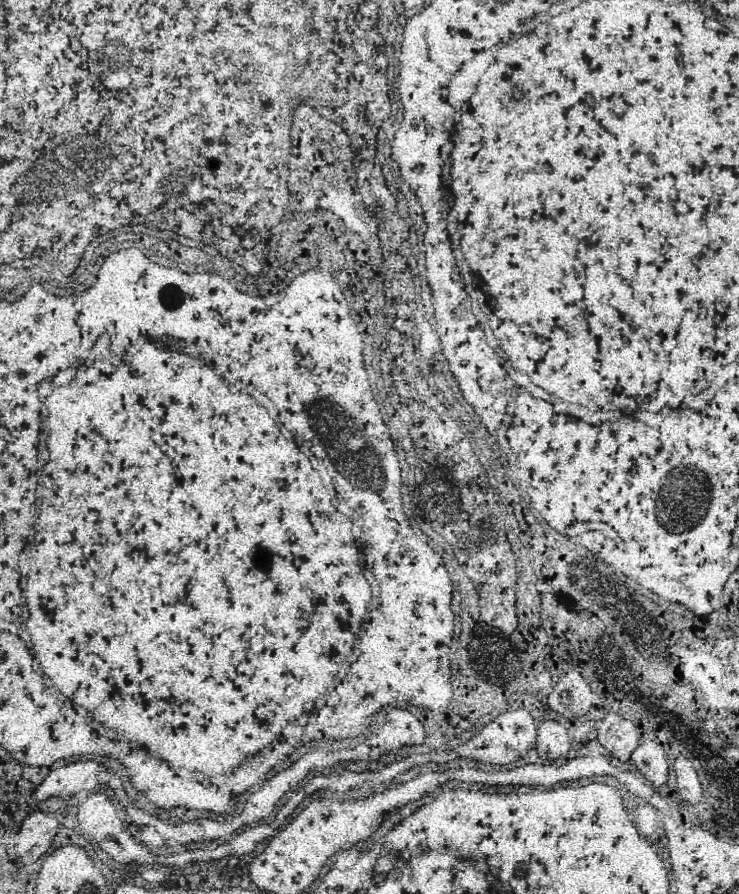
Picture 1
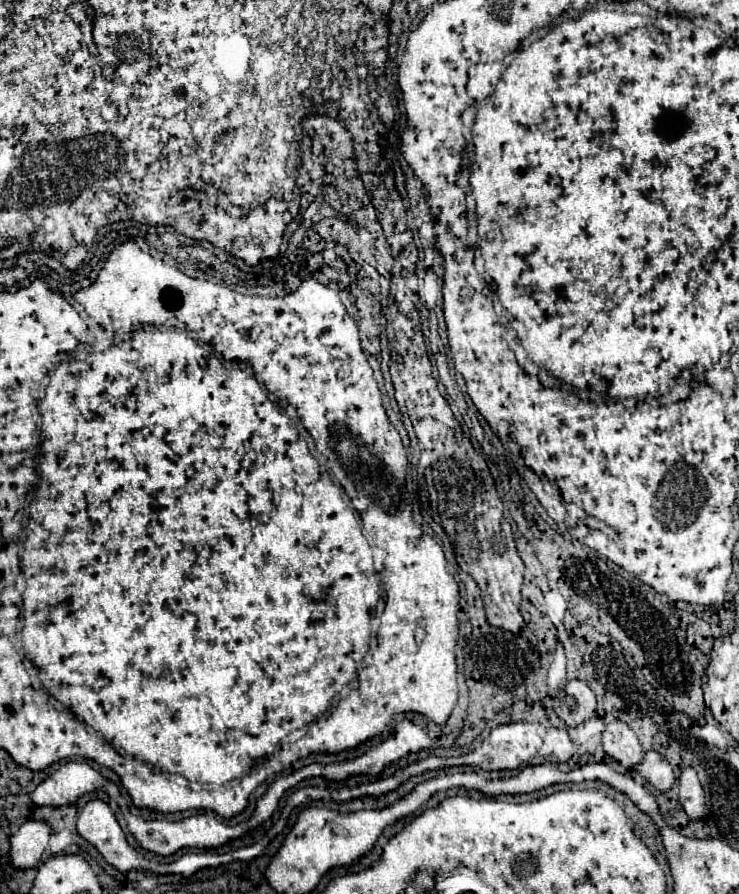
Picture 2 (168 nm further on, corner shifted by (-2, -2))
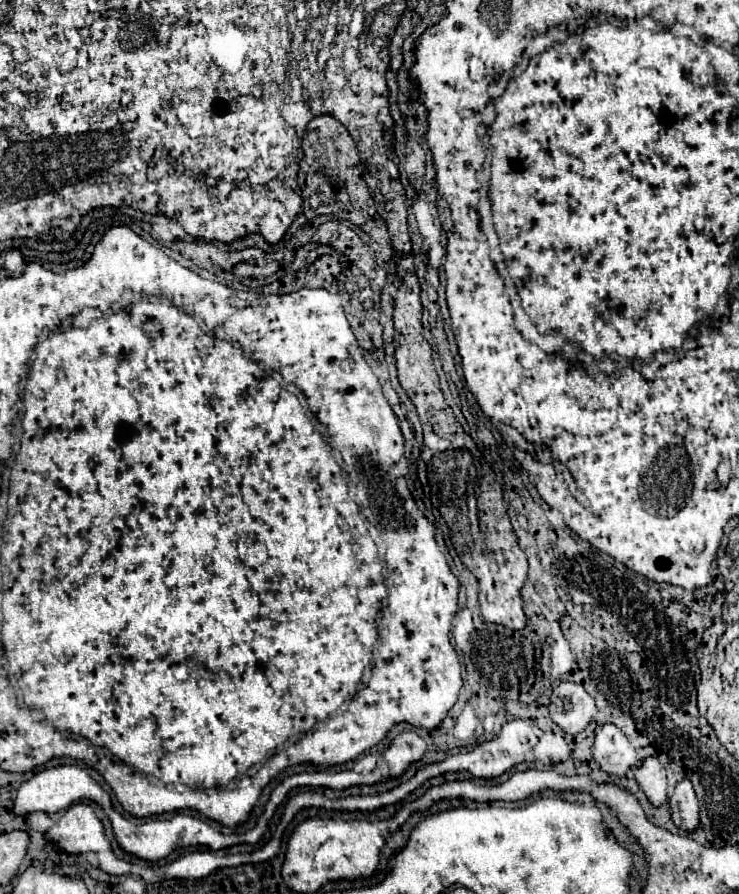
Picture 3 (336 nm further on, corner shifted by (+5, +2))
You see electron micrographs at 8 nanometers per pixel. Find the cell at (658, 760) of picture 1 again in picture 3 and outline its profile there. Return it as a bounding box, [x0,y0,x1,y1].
[635,756,669,806]

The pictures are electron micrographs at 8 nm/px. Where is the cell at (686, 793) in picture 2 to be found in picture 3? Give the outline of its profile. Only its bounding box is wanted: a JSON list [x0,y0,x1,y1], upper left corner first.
[669,780,699,832]

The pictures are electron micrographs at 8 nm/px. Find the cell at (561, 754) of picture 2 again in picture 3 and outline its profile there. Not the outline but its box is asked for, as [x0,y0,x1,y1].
[535,732,571,764]

